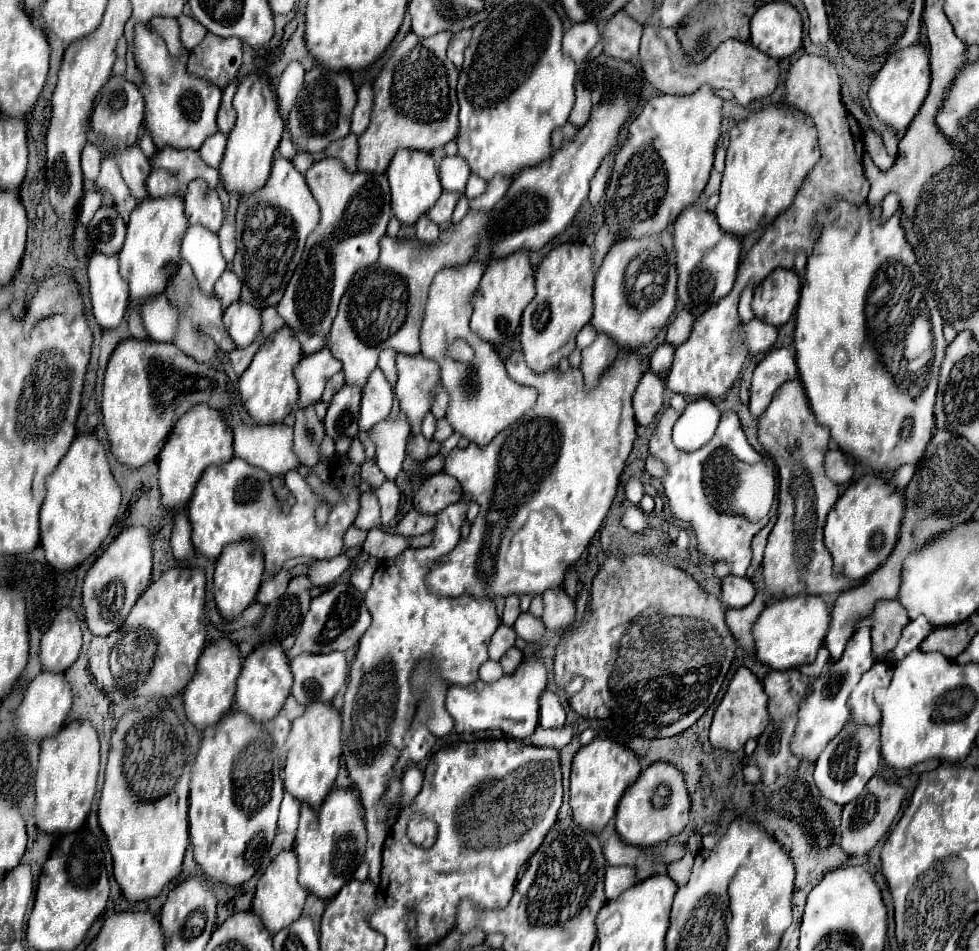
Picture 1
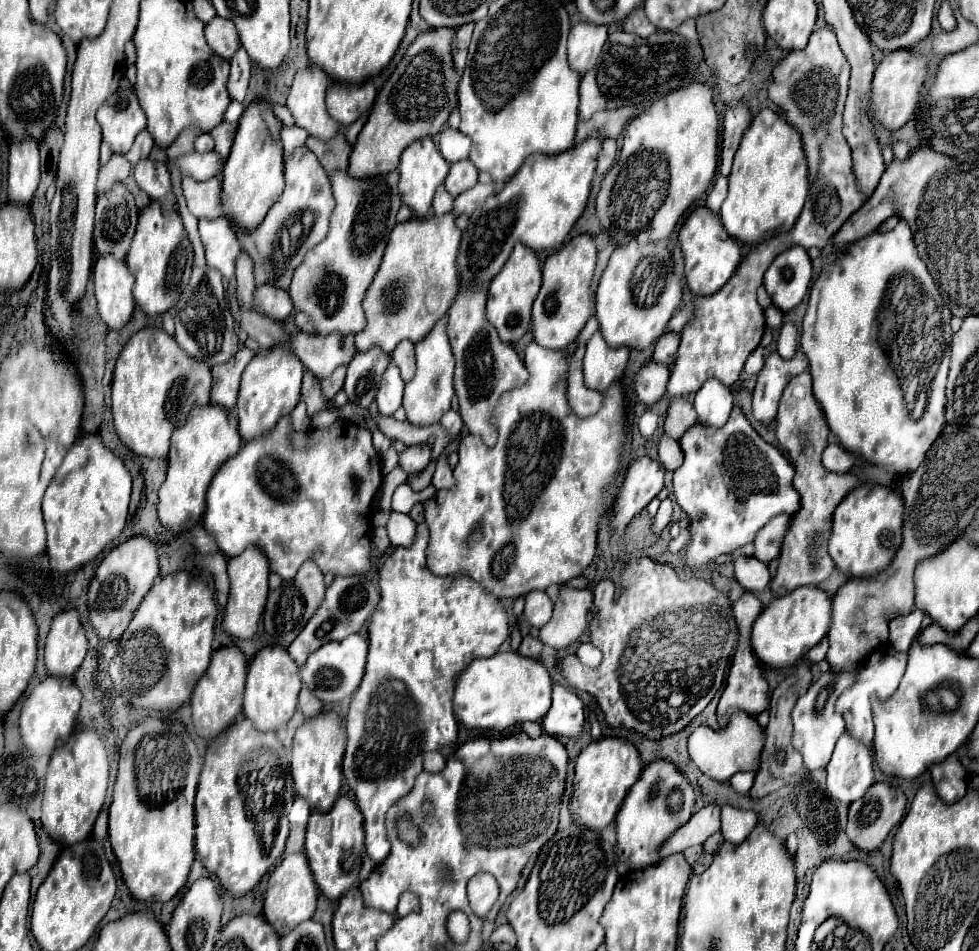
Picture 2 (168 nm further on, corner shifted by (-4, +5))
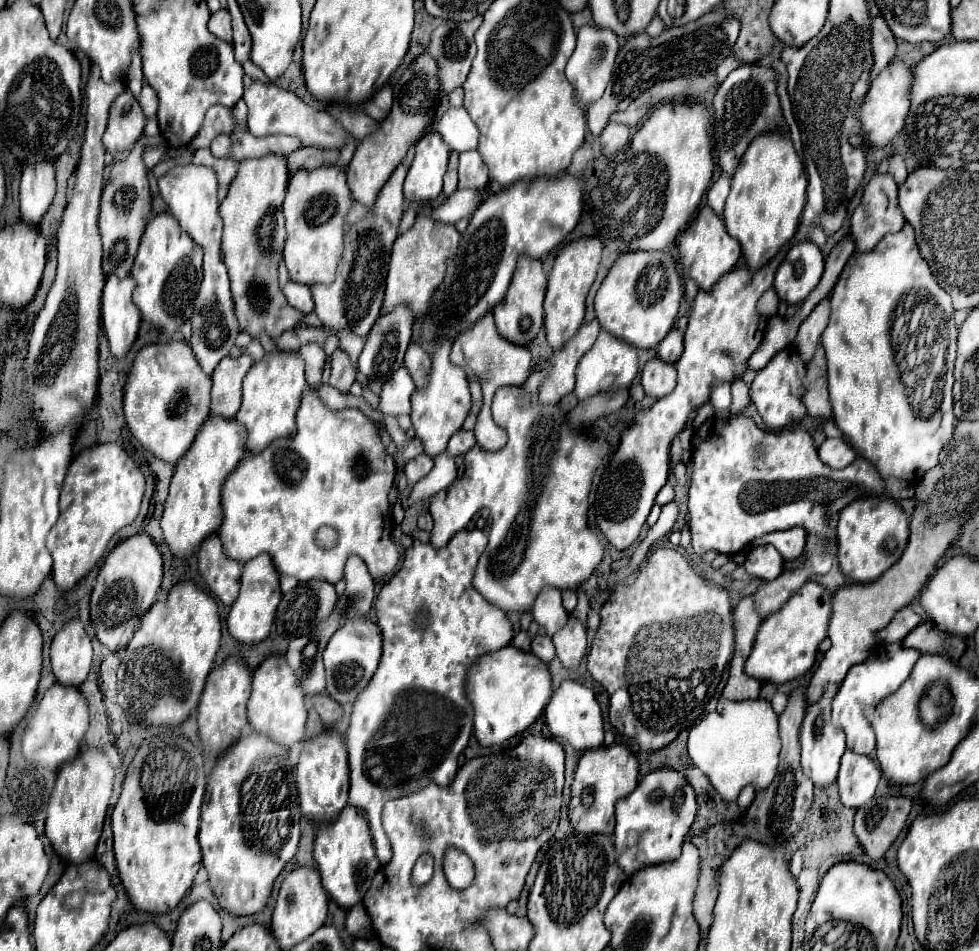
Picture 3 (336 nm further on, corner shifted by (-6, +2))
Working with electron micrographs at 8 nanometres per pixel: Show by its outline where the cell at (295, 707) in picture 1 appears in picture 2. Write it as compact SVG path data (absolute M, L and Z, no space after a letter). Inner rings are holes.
M302 687L300 697L298 697L298 709L300 709L306 717L314 717L314 715L318 715L318 713L322 711L322 701L318 701L312 691L308 691L306 687Z

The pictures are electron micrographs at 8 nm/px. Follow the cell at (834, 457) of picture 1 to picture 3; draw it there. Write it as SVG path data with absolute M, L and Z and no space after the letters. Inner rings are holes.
M828 438L818 448L818 454L820 460L826 462L830 468L846 468L856 458L856 452L842 438Z

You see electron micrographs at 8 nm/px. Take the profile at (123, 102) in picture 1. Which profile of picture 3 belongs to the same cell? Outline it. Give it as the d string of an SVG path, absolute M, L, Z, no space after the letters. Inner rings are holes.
M130 90L122 92L110 108L108 128L104 132L104 146L108 152L118 154L136 144L146 126L146 116Z

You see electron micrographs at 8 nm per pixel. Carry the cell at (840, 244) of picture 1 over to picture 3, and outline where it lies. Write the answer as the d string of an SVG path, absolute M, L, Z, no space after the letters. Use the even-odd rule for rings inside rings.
M906 224L900 232L884 236L874 250L848 260L832 290L832 316L822 334L836 426L852 448L878 468L882 478L896 476L908 482L920 480L924 472L938 464L938 456L952 440L958 424L952 412L952 396L944 390L940 392L936 418L916 418L894 360L890 342L892 312L902 294L918 288L942 292L928 262L918 252L912 226Z

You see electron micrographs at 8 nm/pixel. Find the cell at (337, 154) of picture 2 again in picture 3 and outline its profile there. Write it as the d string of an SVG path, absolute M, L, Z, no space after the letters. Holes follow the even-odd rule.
M304 148L304 150L298 150L298 152L292 152L288 156L288 168L290 172L294 174L296 170L312 170L312 168L318 168L322 166L324 162L328 166L336 164L338 160L338 150L320 150L320 148Z

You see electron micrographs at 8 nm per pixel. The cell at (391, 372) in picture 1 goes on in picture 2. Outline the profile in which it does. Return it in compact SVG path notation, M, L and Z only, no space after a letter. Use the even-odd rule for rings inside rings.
M398 343L394 353L392 353L392 361L400 367L400 375L404 381L410 381L414 377L414 345L412 343Z

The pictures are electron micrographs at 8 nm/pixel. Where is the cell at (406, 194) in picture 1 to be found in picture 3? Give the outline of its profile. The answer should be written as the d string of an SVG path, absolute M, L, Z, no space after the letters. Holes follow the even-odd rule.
M436 130L420 138L414 162L404 180L404 196L408 200L432 202L442 192L442 178L448 166L450 148Z

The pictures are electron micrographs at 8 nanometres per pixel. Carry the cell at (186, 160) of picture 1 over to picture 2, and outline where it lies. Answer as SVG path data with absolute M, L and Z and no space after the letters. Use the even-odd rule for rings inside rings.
M208 133L200 135L200 137L194 141L194 151L198 151L198 153L208 153L208 151L212 151L212 149L214 149L214 139L212 139Z

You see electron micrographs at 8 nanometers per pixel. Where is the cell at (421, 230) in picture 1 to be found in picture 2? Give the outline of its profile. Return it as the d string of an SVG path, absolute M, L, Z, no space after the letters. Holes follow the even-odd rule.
M438 187L436 195L434 195L434 203L432 203L432 211L434 211L434 217L442 217L446 213L452 211L452 201L450 195L446 195L444 187Z

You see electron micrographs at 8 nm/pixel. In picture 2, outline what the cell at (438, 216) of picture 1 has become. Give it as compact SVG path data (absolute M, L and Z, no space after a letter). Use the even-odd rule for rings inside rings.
M464 161L464 163L454 163L454 167L450 167L444 187L452 197L458 197L460 193L472 189L476 181L478 181L476 167L472 165L472 161Z

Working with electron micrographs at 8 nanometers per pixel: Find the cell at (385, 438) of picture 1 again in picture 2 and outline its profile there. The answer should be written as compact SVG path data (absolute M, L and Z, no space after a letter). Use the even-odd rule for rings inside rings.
M398 465L398 467L394 467L394 469L386 475L386 479L384 479L384 487L382 487L380 513L388 513L388 511L390 511L390 499L392 499L394 489L396 489L398 485L406 483L406 479L408 479L408 475L406 475L406 471L404 471L400 465Z

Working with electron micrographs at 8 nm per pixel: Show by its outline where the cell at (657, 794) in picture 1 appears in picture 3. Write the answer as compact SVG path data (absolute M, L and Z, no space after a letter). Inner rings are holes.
M654 770L646 774L638 788L616 804L616 864L630 876L642 866L676 860L680 856L684 838L690 832L696 810L696 794L680 772Z

